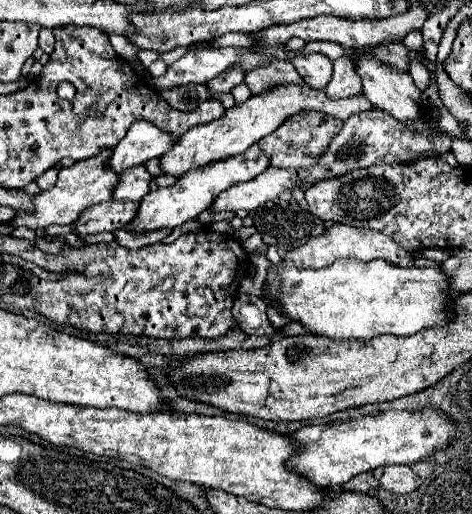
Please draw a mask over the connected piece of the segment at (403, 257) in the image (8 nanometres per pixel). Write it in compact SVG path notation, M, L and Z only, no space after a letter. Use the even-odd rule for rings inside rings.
M335 225L331 229L327 229L323 235L309 239L305 245L289 251L285 255L287 261L293 261L295 265L299 265L299 269L321 269L331 265L337 259L359 259L359 261L375 261L375 259L385 259L393 265L401 265L401 267L409 267L413 265L413 257L411 253L407 253L405 249L401 249L395 241L391 241L391 237L379 233L379 231L363 231L363 229L355 229L351 225Z

